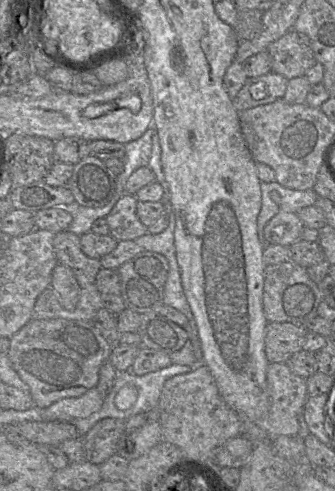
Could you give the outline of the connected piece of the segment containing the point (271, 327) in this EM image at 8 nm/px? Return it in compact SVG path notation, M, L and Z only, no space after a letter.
M268 322L265 334L265 354L269 363L286 363L295 353L303 349L307 330L291 323Z

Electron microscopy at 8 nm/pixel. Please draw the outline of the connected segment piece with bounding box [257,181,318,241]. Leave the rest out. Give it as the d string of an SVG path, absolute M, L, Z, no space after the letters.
M277 181L261 182L262 204L257 218L259 239L264 241L264 227L278 213L297 213L315 204L318 195L311 190L294 190L281 186Z

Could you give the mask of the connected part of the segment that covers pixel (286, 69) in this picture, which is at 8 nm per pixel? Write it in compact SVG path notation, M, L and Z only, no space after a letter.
M290 30L267 48L271 70L287 80L303 77L316 63L310 39L302 33Z

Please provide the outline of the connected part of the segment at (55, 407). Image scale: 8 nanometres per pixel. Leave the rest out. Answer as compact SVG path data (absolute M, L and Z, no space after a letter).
M96 387L79 397L63 398L40 409L41 421L69 422L76 418L87 418L98 411L104 402Z

